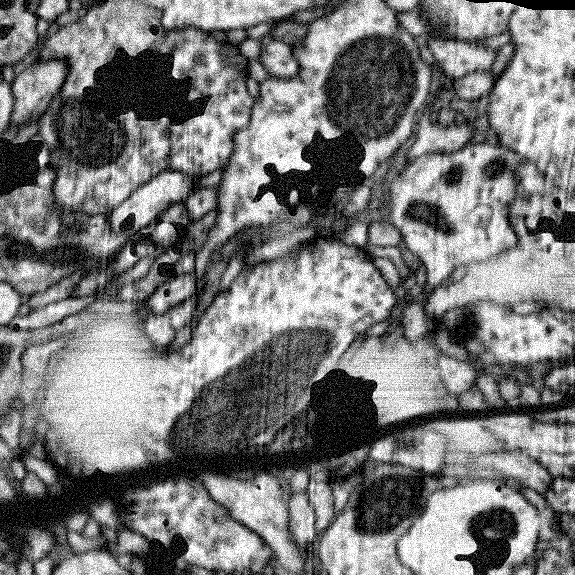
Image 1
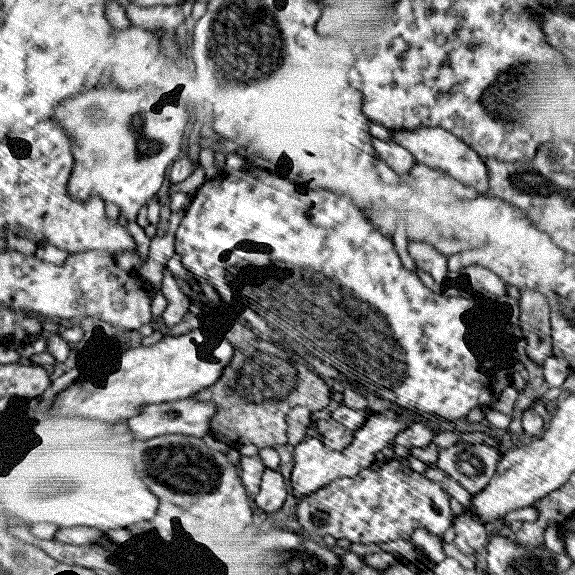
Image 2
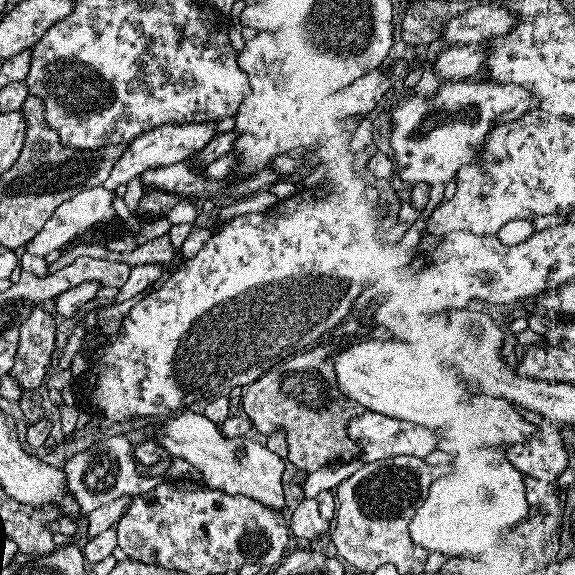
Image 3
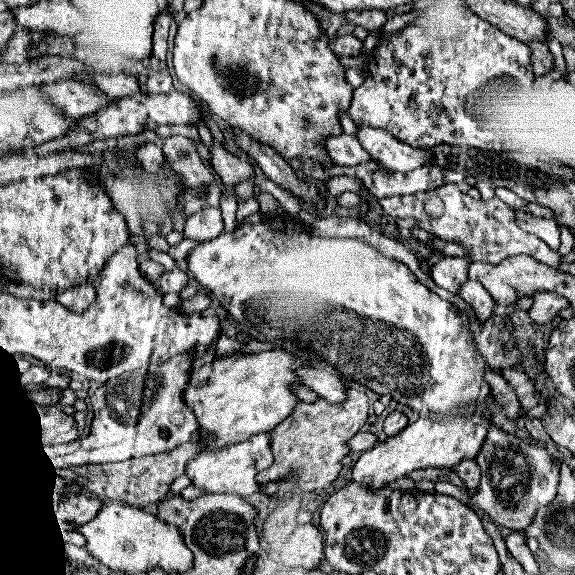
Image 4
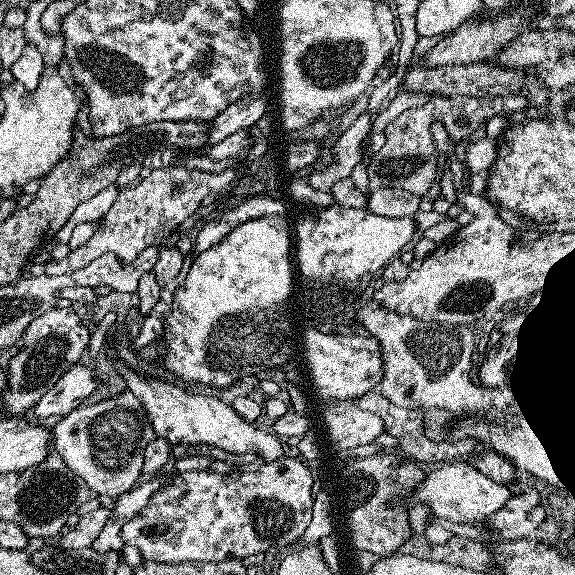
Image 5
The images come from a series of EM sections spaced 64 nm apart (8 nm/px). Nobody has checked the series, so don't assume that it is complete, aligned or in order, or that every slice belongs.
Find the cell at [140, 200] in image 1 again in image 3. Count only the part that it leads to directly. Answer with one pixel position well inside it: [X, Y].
[164, 145]

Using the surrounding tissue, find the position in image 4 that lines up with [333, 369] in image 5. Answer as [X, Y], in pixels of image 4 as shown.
[255, 388]

